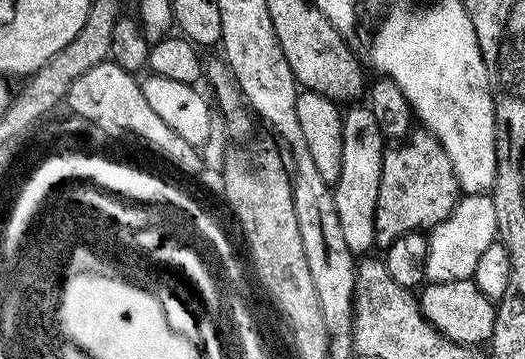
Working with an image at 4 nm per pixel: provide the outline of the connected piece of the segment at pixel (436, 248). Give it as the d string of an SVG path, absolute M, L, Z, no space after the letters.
M465 194L457 202L456 208L442 222L431 228L424 274L433 283L453 283L459 279L472 279L482 253L486 253L486 249L490 249L495 242L497 232L491 194Z

